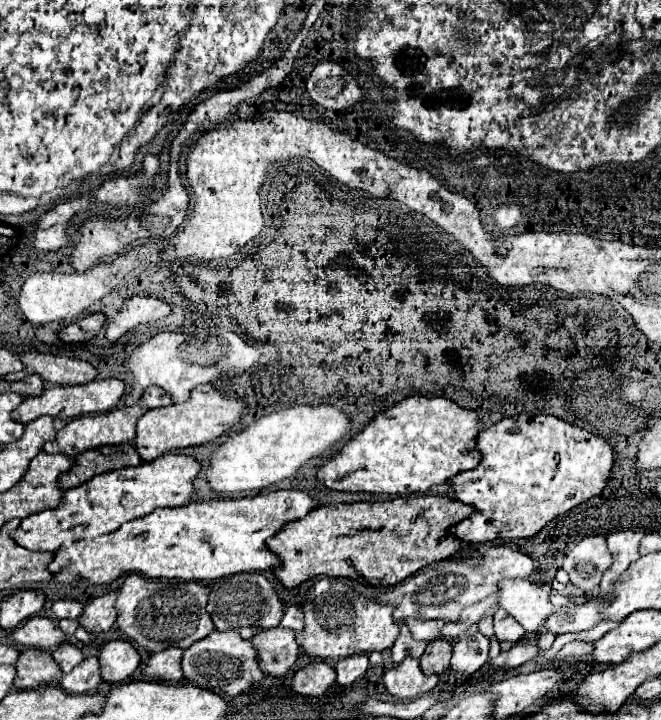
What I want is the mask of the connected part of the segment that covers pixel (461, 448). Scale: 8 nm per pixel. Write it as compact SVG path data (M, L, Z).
M410 396L378 414L316 476L324 486L342 492L426 494L432 486L446 484L458 472L476 468L480 462L480 450L476 448L480 430L476 410L462 408L442 396Z

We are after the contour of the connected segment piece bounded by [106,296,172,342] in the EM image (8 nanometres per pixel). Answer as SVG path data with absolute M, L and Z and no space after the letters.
M134 296L124 302L120 312L108 320L106 324L106 338L110 342L118 340L122 334L136 330L138 326L168 318L172 314L172 308L158 300L158 298L146 298L146 296Z

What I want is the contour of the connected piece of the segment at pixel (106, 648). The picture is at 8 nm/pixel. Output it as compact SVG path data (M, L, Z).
M108 640L98 646L98 660L104 682L122 682L138 668L140 654L128 640Z

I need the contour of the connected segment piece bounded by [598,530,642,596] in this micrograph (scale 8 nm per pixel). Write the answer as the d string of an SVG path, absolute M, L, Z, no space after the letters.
M620 530L618 534L612 532L606 538L608 550L612 554L612 564L602 576L598 596L606 596L608 592L612 592L612 584L616 584L616 580L620 580L620 576L626 572L626 568L640 558L640 554L638 554L640 540L642 540L642 534L634 532L634 530Z

